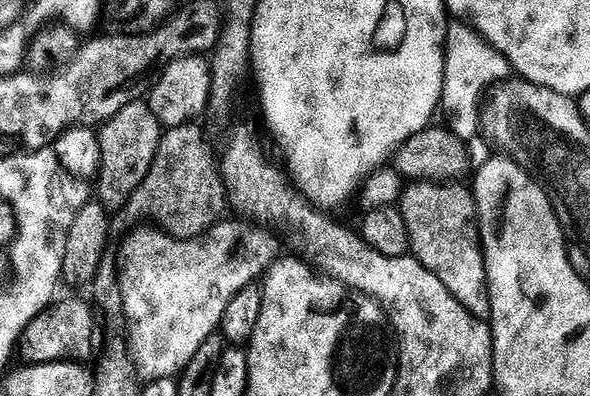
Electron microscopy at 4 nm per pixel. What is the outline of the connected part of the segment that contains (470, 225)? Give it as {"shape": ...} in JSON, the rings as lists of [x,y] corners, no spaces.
{"shape":[[[415,182],[404,191],[401,211],[409,230],[410,255],[428,268],[472,316],[487,318],[491,314],[491,298],[487,290],[487,263],[483,260],[475,201],[470,191],[455,188],[458,187]]]}

